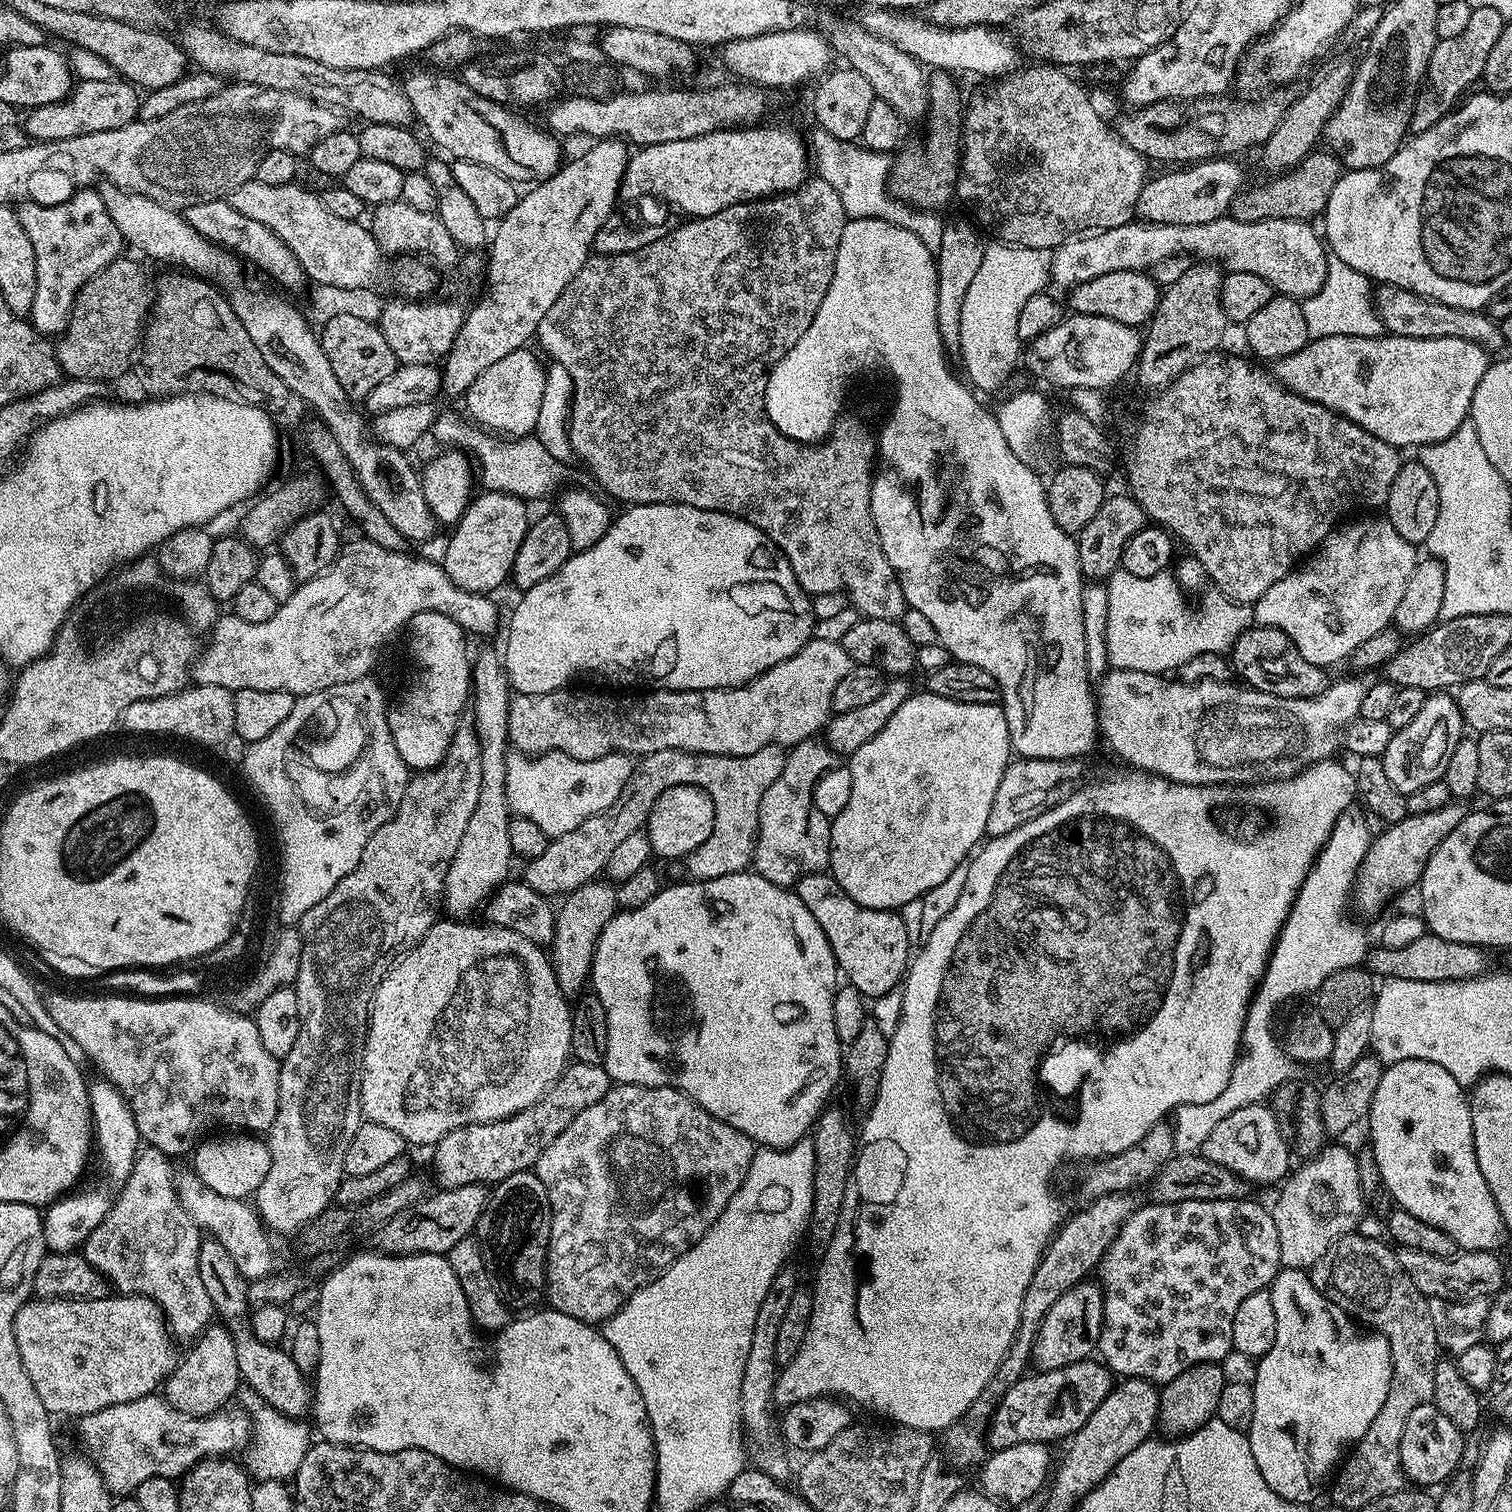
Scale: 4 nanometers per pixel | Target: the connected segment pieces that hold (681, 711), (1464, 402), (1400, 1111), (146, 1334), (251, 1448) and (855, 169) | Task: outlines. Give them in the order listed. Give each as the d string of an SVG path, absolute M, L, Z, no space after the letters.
M813 638L808 641L806 646L802 646L802 650L798 650L798 654L794 654L790 658L786 658L786 662L778 662L778 666L774 666L770 670L766 670L758 678L751 680L749 684L743 684L737 688L715 688L714 690L690 690L689 692L665 692L663 690L648 690L645 696L632 696L636 694L620 694L624 696L607 696L604 692L572 692L568 688L560 688L557 692L550 694L516 694L513 695L512 701L508 704L508 743L517 752L524 753L525 756L538 757L543 756L546 752L561 752L570 758L578 758L579 760L593 760L594 758L602 758L611 752L622 752L633 758L648 756L651 752L658 750L674 750L675 752L705 752L706 754L718 754L719 756L745 756L746 754L754 754L754 750L762 750L762 746L770 746L771 744L779 744L781 746L791 746L802 742L803 740L811 740L817 735L816 732L827 725L830 717L833 715L832 698L834 690L838 687L838 682L842 682L842 678L846 678L846 674L850 674L850 670L854 667L850 654L846 654L843 643L832 640L819 640Z
M1381 334L1374 337L1309 339L1302 350L1275 361L1270 372L1283 388L1310 402L1326 406L1332 412L1339 412L1391 448L1416 450L1422 444L1450 438L1458 426L1465 424L1472 410L1474 390L1478 382L1482 382L1482 374L1486 374L1489 363L1489 353L1474 342L1466 342L1466 338L1406 338Z
M1421 1060L1387 1065L1382 1082L1378 1082L1378 1090L1374 1090L1374 1102L1366 1117L1367 1124L1368 1132L1372 1135L1370 1147L1378 1162L1378 1170L1382 1170L1387 1195L1399 1207L1414 1214L1414 1218L1422 1218L1422 1222L1430 1222L1430 1226L1438 1226L1438 1230L1446 1230L1446 1234L1454 1238L1461 1250L1490 1252L1499 1249L1506 1229L1502 1214L1494 1202L1494 1194L1490 1194L1490 1186L1486 1186L1482 1170L1478 1170L1470 1096L1449 1072L1434 1062Z
M109 1294L93 1300L32 1298L18 1310L14 1334L18 1354L22 1354L22 1366L26 1366L26 1374L30 1374L30 1382L34 1382L38 1398L42 1398L42 1406L56 1418L79 1418L115 1404L153 1395L178 1363L178 1352L176 1356L172 1349L174 1337L164 1312L148 1296Z
M247 1386L241 1387L238 1400L244 1411L252 1417L252 1438L242 1456L242 1464L249 1477L255 1478L257 1481L291 1481L295 1477L298 1466L302 1466L302 1458L306 1458L310 1447L305 1421L282 1415L269 1404L265 1404L264 1399Z
M817 127L810 140L810 160L819 179L830 182L842 198L842 210L853 220L870 218L885 220L894 226L908 229L930 252L936 255L945 221L937 211L917 208L890 191L890 173L894 163L887 152L875 152L850 140L839 140Z

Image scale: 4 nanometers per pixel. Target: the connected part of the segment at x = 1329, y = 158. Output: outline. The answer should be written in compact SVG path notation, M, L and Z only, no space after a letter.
M1314 150L1302 163L1295 168L1276 174L1273 180L1265 184L1256 184L1253 188L1241 187L1239 192L1228 207L1228 215L1237 222L1262 222L1263 220L1287 220L1315 221L1323 213L1326 202L1334 190L1334 186L1342 175L1340 159L1330 150Z

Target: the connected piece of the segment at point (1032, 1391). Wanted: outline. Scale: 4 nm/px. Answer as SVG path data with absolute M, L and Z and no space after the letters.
M1096 1358L1079 1360L1049 1372L1037 1371L1036 1376L1032 1375L1025 1375L1023 1380L1010 1386L1010 1390L1006 1390L1004 1397L996 1403L996 1409L986 1429L986 1444L989 1449L1014 1446L1018 1442L1038 1442L1051 1445L1052 1440L1062 1439L1063 1441L1065 1438L1071 1438L1075 1432L1082 1430L1086 1418L1090 1418L1090 1414L1098 1410L1102 1398L1106 1398L1106 1394L1110 1394L1110 1390L1114 1387L1112 1369Z

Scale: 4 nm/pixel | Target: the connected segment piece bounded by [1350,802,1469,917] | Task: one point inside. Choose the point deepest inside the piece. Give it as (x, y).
(1396, 859)

